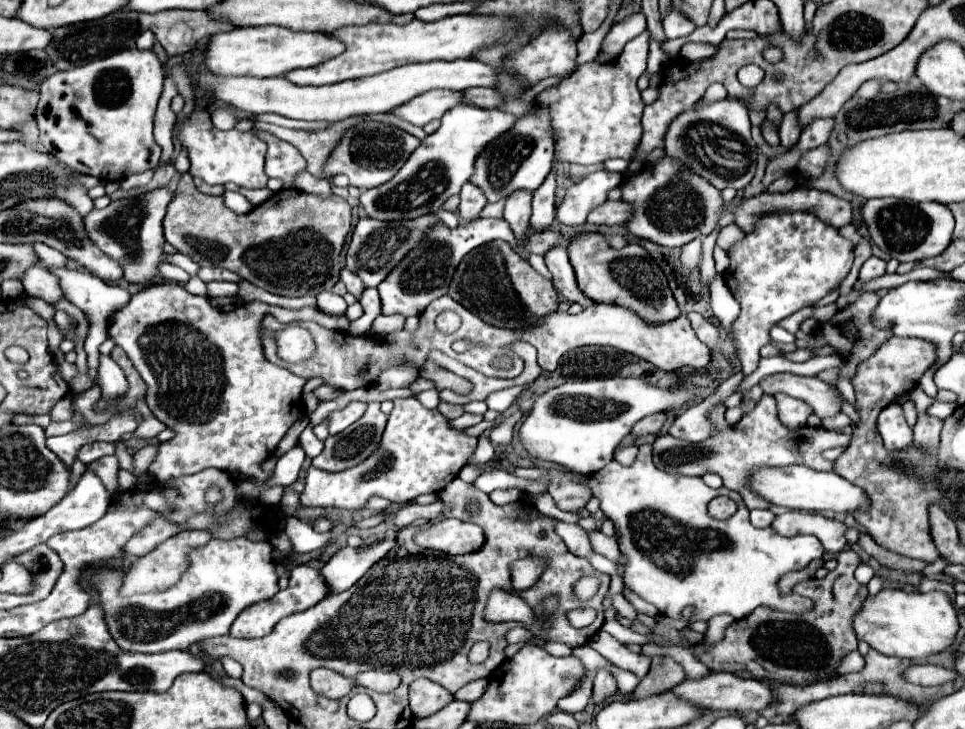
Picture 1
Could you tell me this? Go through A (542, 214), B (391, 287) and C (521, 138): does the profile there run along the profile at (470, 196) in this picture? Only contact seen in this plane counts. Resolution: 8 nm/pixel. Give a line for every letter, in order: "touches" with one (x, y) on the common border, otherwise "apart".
A: apart
B: touches (470, 221)
C: touches (480, 188)

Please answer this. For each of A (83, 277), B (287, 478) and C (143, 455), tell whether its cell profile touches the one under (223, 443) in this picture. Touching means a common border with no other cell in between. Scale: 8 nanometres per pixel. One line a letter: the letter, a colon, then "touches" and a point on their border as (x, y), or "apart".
A: touches (112, 314)
B: touches (269, 478)
C: touches (153, 460)

